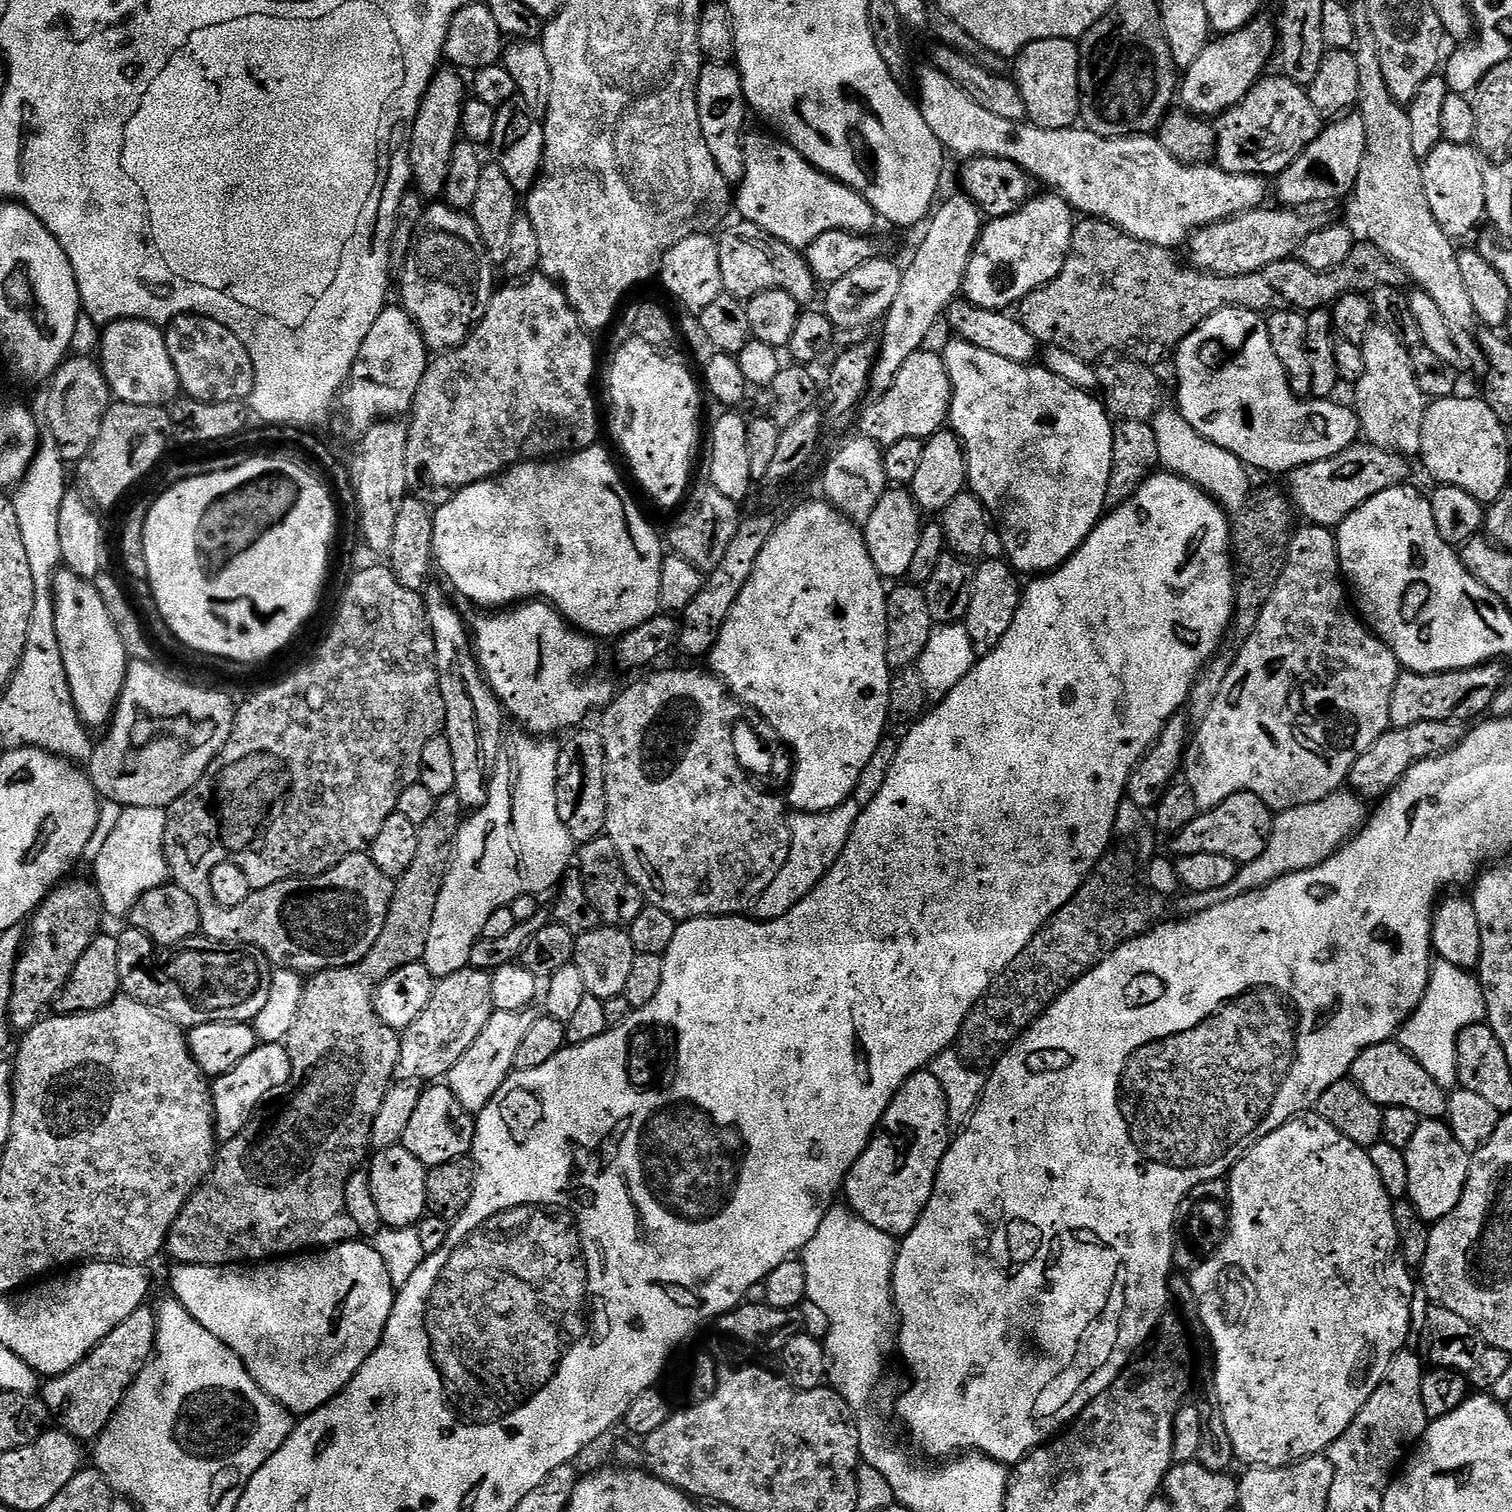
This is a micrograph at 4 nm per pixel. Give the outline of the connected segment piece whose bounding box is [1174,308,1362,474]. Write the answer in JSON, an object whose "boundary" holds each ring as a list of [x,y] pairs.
{"boundary":[[[1245,308],[1218,310],[1218,314],[1206,318],[1206,322],[1202,322],[1202,326],[1195,328],[1182,341],[1180,347],[1174,353],[1175,360],[1176,380],[1180,383],[1180,404],[1178,403],[1178,411],[1182,414],[1182,418],[1186,418],[1186,422],[1190,422],[1190,426],[1194,426],[1194,430],[1198,430],[1198,434],[1202,438],[1206,438],[1210,442],[1222,446],[1222,450],[1230,450],[1230,454],[1238,457],[1249,469],[1255,470],[1255,468],[1261,468],[1264,472],[1287,474],[1296,468],[1304,468],[1307,464],[1313,464],[1326,458],[1334,458],[1338,454],[1342,454],[1342,450],[1352,447],[1353,444],[1361,439],[1360,420],[1349,405],[1347,408],[1344,404],[1335,404],[1337,401],[1332,398],[1327,400],[1301,398],[1292,393],[1288,385],[1286,370],[1282,370],[1282,362],[1278,362],[1278,354],[1274,354],[1274,346],[1270,346],[1268,321],[1261,313],[1251,312]]]}

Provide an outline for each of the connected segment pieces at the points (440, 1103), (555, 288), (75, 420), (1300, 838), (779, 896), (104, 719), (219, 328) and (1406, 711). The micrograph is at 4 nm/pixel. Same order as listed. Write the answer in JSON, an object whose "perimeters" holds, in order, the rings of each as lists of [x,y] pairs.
{"perimeters":[[[[436,1082],[421,1091],[418,1106],[406,1126],[402,1147],[410,1150],[410,1154],[414,1154],[414,1158],[418,1158],[418,1162],[429,1169],[442,1166],[442,1162],[457,1160],[459,1156],[468,1156],[472,1151],[475,1133],[476,1121],[473,1113],[464,1109],[462,1102],[454,1098],[447,1086]]],[[[533,274],[527,278],[521,279],[519,282],[508,282],[508,285],[506,285],[505,288],[497,287],[495,291],[493,291],[491,302],[488,303],[486,314],[476,323],[476,327],[473,328],[471,334],[468,336],[467,342],[465,342],[465,344],[460,344],[450,352],[439,353],[439,355],[429,363],[426,374],[422,378],[422,386],[418,386],[418,394],[414,398],[410,419],[407,421],[408,441],[406,442],[406,482],[408,483],[411,495],[413,497],[416,495],[417,498],[420,499],[417,501],[423,502],[425,505],[439,506],[446,503],[451,496],[455,496],[457,492],[460,492],[466,486],[477,484],[483,480],[489,480],[492,476],[498,476],[502,472],[507,472],[514,464],[521,462],[543,462],[549,458],[560,458],[565,454],[581,452],[582,450],[593,447],[593,445],[597,443],[596,435],[600,432],[600,416],[596,413],[596,400],[592,397],[592,379],[596,376],[596,348],[592,345],[591,339],[593,340],[593,337],[590,335],[588,329],[582,326],[578,314],[572,309],[571,304],[568,303],[568,296],[564,293],[563,287],[557,284],[555,280],[549,280],[548,277],[543,274]]],[[[73,355],[61,364],[55,376],[50,381],[51,399],[54,401],[54,411],[51,413],[51,435],[61,444],[60,452],[65,461],[79,462],[87,456],[89,448],[98,438],[98,430],[102,426],[102,418],[108,405],[114,397],[109,388],[104,372],[99,363],[91,355]]],[[[1341,790],[1306,806],[1291,808],[1273,819],[1270,842],[1254,862],[1239,865],[1231,886],[1233,893],[1253,892],[1286,874],[1310,870],[1326,862],[1348,843],[1366,823],[1365,801],[1351,790]]],[[[853,798],[829,812],[793,811],[789,815],[790,854],[778,878],[774,878],[770,886],[766,886],[764,893],[752,905],[750,912],[755,919],[761,922],[777,920],[782,918],[782,914],[790,914],[790,910],[794,910],[794,906],[798,906],[798,902],[802,902],[802,898],[806,898],[806,894],[810,894],[810,890],[814,890],[814,886],[822,882],[822,878],[832,869],[834,862],[838,862],[854,830],[854,822],[858,822],[861,807],[862,805]]],[[[60,570],[52,581],[52,595],[56,602],[56,633],[58,646],[62,650],[62,662],[66,666],[66,678],[70,682],[70,692],[80,720],[89,729],[102,729],[116,713],[116,706],[123,692],[124,679],[127,676],[130,661],[122,638],[116,629],[114,618],[107,609],[106,596],[93,581],[82,578],[76,572]]],[[[179,316],[174,318],[164,333],[166,346],[170,350],[170,358],[174,362],[174,370],[178,370],[178,382],[181,393],[189,400],[198,402],[244,402],[254,390],[254,362],[242,346],[238,334],[234,334],[222,322],[214,322],[205,316]]],[[[1489,662],[1479,664],[1476,668],[1435,672],[1425,676],[1420,672],[1401,671],[1390,698],[1391,727],[1405,728],[1418,722],[1472,722],[1483,717],[1487,713],[1484,711],[1495,702],[1496,695],[1504,688],[1504,666],[1500,662]]]]}

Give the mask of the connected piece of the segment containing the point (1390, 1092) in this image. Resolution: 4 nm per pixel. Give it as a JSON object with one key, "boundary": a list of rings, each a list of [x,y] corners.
{"boundary":[[[1398,1042],[1370,1046],[1358,1054],[1350,1079],[1381,1109],[1406,1106],[1425,1120],[1444,1120],[1448,1115],[1449,1093]]]}

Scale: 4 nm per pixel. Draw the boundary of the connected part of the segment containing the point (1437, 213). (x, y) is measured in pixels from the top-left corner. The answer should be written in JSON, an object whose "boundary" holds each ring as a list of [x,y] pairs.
{"boundary":[[[1441,142],[1434,150],[1430,150],[1430,154],[1422,162],[1422,186],[1426,190],[1426,202],[1430,202],[1430,210],[1434,213],[1434,218],[1438,218],[1438,226],[1442,226],[1447,236],[1453,238],[1468,236],[1479,226],[1480,220],[1482,224],[1485,219],[1484,166],[1485,163],[1479,151],[1472,144],[1447,142]]]}

